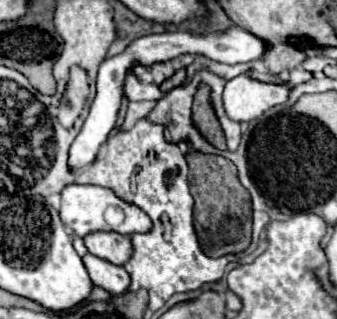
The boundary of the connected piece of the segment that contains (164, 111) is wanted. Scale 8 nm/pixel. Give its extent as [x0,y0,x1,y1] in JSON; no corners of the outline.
[148,81,220,155]

